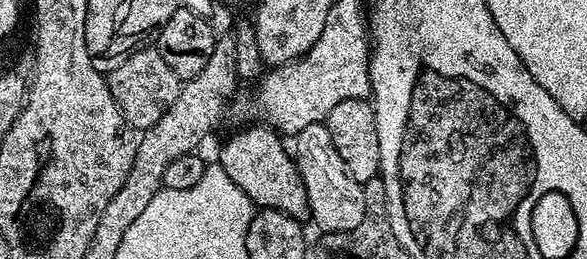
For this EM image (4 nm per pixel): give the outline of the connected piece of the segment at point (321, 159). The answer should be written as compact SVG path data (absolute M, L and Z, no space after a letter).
M325 122L304 125L304 129L298 131L296 142L296 162L308 196L309 214L314 214L323 232L356 229L368 214L366 193L363 184L357 183L348 173L344 161L340 161L340 153L336 153L336 145L332 145L332 133L328 133Z

